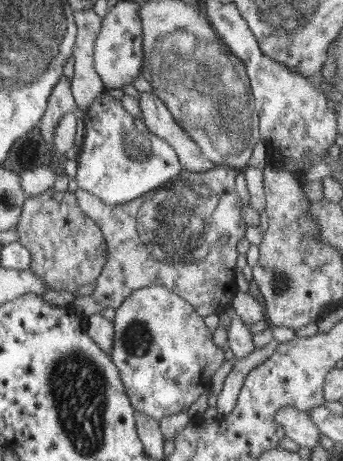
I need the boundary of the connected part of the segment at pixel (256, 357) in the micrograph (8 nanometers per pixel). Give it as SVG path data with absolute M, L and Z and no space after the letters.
M275 339L269 345L261 348L255 348L253 352L247 356L235 360L234 367L225 378L223 388L219 395L217 395L217 410L219 418L227 416L235 408L239 393L244 383L248 372L262 363L270 354L280 345L280 342Z

